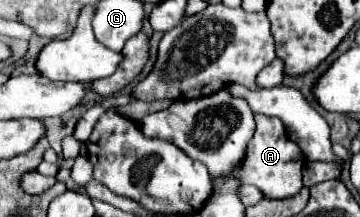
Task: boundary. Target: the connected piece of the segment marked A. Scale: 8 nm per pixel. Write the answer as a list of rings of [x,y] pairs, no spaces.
[[[255,114],[255,122],[257,128],[245,152],[245,160],[241,160],[241,168],[237,168],[233,176],[237,176],[241,184],[257,186],[265,200],[283,200],[297,194],[303,186],[301,170],[305,166],[305,156],[301,148],[297,148],[297,144],[289,138],[289,134],[285,132],[285,124],[281,124],[281,120],[265,114]]]

